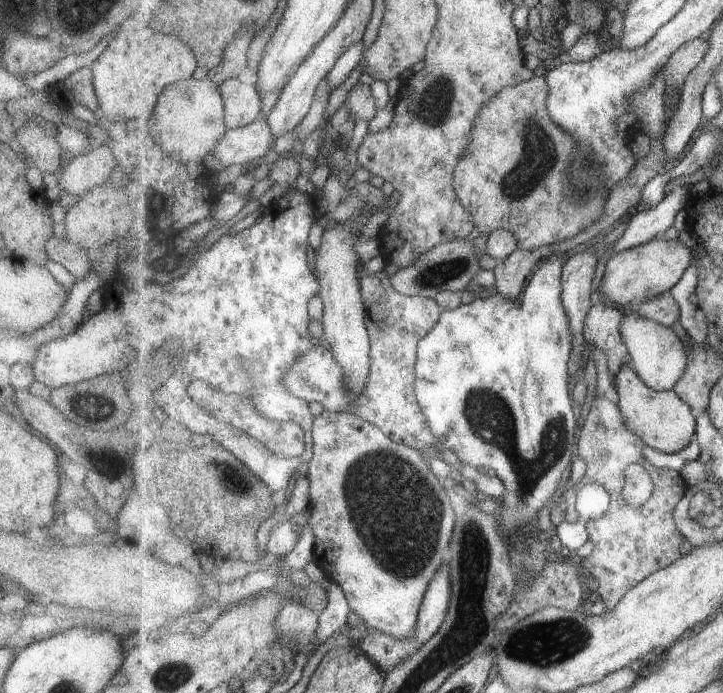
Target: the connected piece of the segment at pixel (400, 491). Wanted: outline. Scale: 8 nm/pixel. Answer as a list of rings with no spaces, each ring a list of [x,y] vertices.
[[[324,409],[316,417],[313,434],[314,455],[307,468],[307,478],[310,487],[309,495],[311,496],[309,501],[311,516],[307,524],[311,526],[315,536],[313,560],[317,562],[317,565],[323,570],[329,580],[338,582],[341,585],[352,610],[361,616],[374,632],[381,631],[393,637],[408,639],[415,632],[420,608],[424,604],[424,598],[428,592],[429,585],[432,584],[437,571],[448,559],[448,546],[452,542],[457,519],[455,514],[453,514],[453,508],[451,508],[451,498],[449,498],[441,478],[431,471],[428,457],[425,454],[421,451],[413,450],[413,448],[409,448],[405,444],[395,442],[395,440],[389,438],[388,434],[385,434],[385,431],[381,430],[380,426],[365,420],[359,415]]]

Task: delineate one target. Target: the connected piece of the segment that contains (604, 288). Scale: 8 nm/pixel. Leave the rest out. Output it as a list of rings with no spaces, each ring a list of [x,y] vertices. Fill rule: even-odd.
[[[657,235],[648,243],[625,249],[624,252],[606,259],[599,292],[617,307],[633,308],[649,299],[671,292],[683,278],[693,259],[693,251],[679,237],[667,241],[663,240],[662,235]]]

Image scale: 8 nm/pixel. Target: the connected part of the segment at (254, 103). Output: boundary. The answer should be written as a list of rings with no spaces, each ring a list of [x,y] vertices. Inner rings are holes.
[[[227,79],[219,86],[225,103],[226,122],[233,130],[251,124],[261,112],[261,96],[256,85]]]

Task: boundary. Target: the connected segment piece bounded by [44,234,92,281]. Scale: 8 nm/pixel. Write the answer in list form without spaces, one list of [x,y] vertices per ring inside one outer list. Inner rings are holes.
[[[51,235],[44,242],[49,263],[55,262],[71,274],[71,279],[81,280],[91,270],[92,255],[85,248]]]

